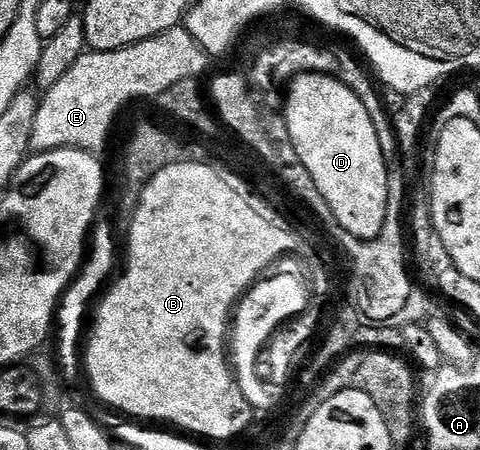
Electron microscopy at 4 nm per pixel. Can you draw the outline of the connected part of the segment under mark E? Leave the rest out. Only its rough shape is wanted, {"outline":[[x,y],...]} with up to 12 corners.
{"outline":[[186,29],[88,50],[33,117],[31,151],[99,153],[130,99],[207,67]]}

